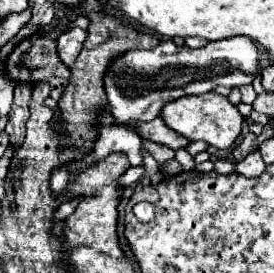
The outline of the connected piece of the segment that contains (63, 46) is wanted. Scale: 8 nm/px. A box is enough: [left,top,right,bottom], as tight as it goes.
[58,27,86,65]

